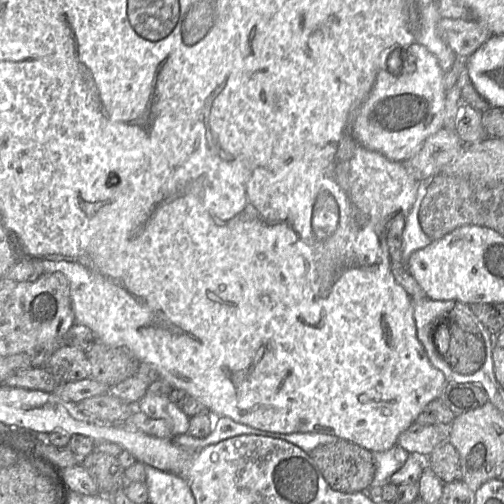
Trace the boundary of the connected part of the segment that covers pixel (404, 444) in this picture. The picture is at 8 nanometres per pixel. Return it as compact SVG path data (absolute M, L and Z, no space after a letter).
M414 422L398 436L397 445L411 455L427 458L438 444L448 441L449 434L449 424L420 425Z

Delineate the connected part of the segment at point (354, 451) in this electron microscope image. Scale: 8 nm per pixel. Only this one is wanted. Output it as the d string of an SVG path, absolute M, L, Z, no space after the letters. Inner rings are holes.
M338 439L316 447L308 455L333 490L343 493L367 490L374 479L373 452L353 442Z

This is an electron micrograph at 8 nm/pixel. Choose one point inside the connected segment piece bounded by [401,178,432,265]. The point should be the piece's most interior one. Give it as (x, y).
(413, 237)

